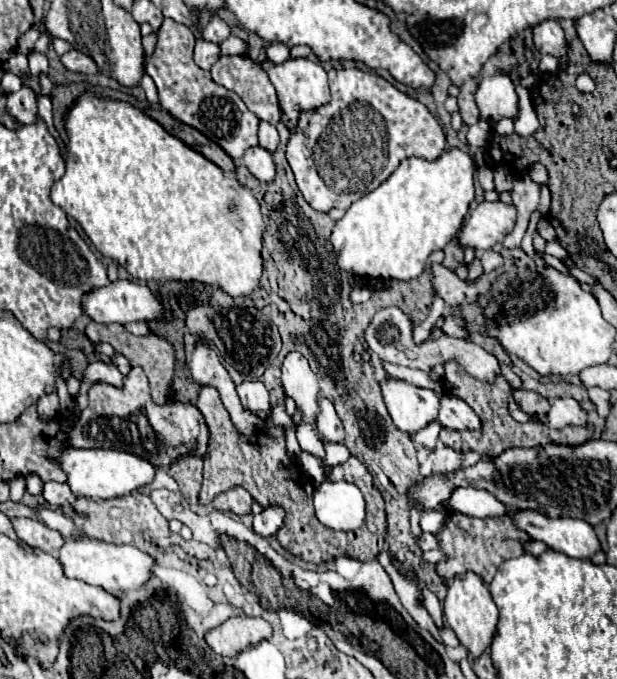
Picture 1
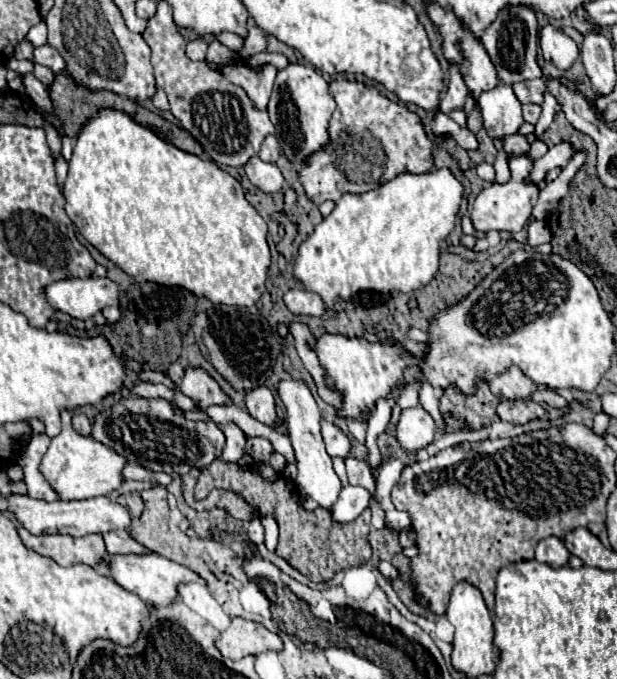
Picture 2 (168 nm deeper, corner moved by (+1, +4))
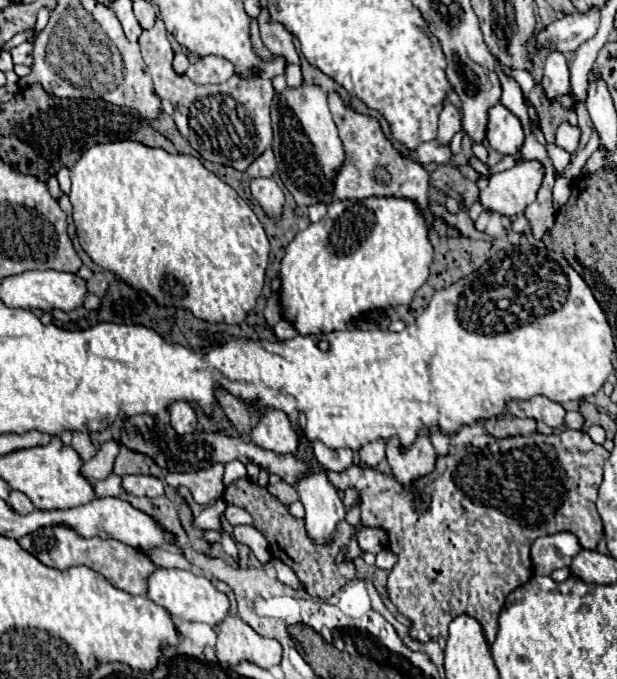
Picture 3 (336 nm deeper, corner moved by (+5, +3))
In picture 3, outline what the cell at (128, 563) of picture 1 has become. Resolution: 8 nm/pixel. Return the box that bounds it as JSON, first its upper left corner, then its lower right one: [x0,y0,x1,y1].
[147,569,231,627]

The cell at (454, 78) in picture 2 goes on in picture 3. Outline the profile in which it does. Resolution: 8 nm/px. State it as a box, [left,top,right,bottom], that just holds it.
[435,103,461,145]

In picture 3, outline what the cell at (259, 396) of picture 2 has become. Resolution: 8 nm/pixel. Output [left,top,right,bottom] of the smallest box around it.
[251,409,297,455]

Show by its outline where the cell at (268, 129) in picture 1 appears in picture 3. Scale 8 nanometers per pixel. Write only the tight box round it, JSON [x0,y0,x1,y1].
[247,149,277,177]

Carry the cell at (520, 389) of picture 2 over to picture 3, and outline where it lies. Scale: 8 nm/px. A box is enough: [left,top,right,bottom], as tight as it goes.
[509,397,565,429]

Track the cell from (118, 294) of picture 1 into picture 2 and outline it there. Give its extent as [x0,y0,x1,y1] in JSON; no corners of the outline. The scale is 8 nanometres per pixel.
[45,278,123,320]

